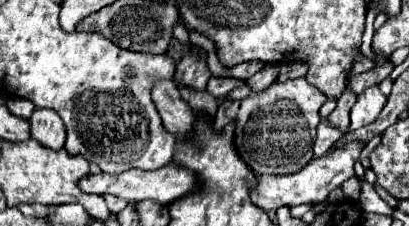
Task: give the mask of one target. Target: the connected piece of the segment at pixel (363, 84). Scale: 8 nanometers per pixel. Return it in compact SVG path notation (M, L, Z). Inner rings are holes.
M393 63L375 67L375 69L367 71L367 73L359 73L357 77L351 77L351 79L349 79L349 89L351 89L351 93L359 95L359 93L363 93L363 91L369 89L369 87L379 85L391 71L393 71Z

